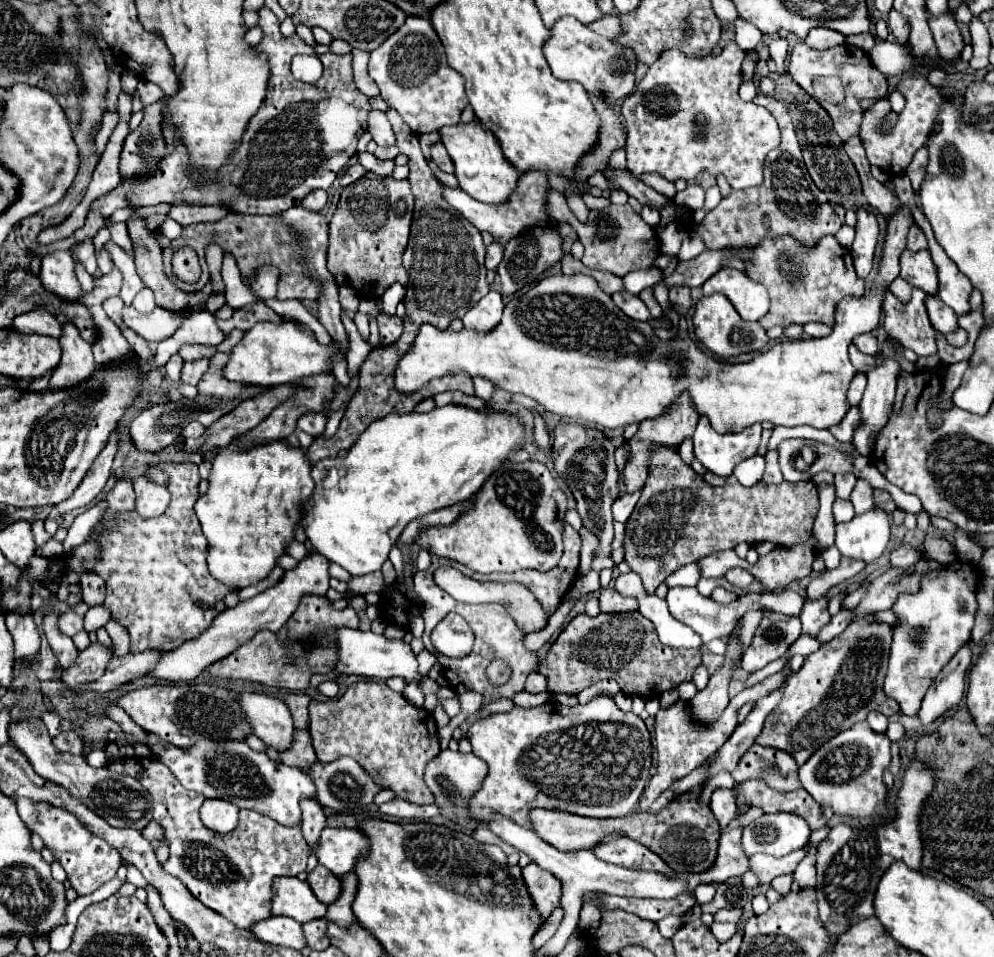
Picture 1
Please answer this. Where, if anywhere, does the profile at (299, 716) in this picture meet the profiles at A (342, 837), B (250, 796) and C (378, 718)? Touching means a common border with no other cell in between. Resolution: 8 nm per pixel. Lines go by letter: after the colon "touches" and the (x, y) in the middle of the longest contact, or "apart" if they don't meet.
A: apart
B: apart
C: touches (308, 714)

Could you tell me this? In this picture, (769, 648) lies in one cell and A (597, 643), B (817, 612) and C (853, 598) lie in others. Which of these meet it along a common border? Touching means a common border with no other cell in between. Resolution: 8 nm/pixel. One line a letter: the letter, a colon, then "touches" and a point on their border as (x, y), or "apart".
A: apart
B: touches (801, 624)
C: apart

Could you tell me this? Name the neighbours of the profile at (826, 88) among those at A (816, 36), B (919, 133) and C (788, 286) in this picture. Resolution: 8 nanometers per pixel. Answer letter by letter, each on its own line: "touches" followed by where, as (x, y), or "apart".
A: touches (821, 49)
B: touches (861, 123)
C: apart

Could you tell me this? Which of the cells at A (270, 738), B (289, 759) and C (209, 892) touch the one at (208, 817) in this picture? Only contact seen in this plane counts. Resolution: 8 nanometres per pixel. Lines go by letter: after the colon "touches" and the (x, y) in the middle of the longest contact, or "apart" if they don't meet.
A: apart
B: apart
C: touches (213, 830)

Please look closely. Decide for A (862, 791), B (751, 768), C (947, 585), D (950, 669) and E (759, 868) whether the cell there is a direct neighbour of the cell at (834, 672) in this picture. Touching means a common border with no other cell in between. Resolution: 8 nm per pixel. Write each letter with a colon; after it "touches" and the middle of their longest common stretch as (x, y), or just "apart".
A: touches (830, 739)
B: touches (779, 749)
C: touches (886, 673)
D: apart
E: apart

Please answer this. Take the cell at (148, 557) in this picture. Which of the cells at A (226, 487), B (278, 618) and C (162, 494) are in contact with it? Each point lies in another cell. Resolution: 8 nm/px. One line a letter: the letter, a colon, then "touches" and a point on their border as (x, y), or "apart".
A: touches (207, 549)
B: touches (198, 635)
C: touches (155, 516)

